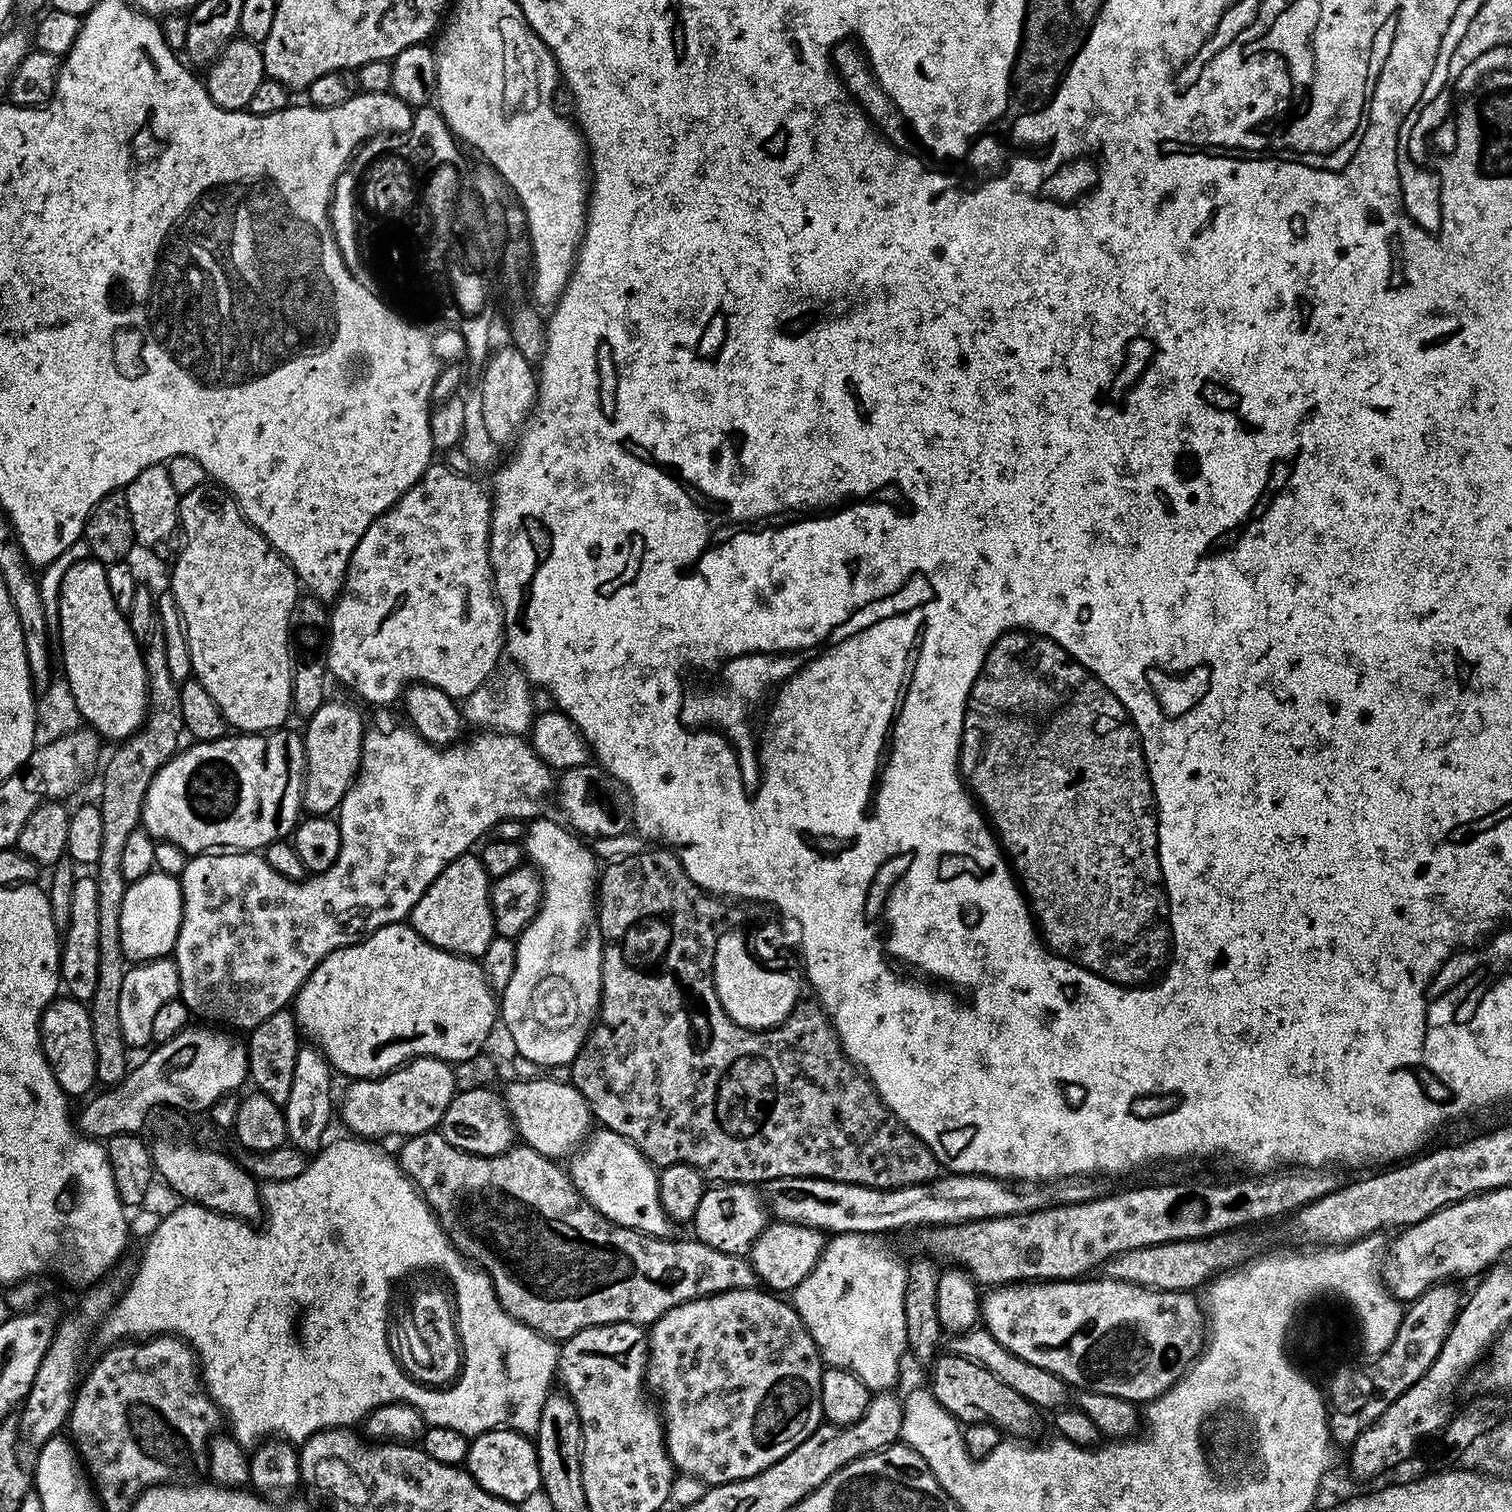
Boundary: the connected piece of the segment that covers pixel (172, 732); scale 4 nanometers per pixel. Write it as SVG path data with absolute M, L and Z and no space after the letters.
M159 626L148 636L142 655L147 672L149 712L140 730L115 747L117 749L102 774L102 790L98 799L102 814L102 853L94 870L98 886L98 983L88 1009L94 1035L96 1079L108 1088L120 1085L130 1070L126 1056L128 1047L122 1038L118 1011L122 978L126 971L126 957L121 950L120 916L121 902L128 884L121 870L122 851L130 834L139 827L141 806L154 774L176 754L180 736L185 731L179 685L170 674L165 635Z

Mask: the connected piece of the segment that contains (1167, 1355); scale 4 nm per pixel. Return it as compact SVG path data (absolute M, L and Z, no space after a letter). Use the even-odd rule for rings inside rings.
M1081 1278L1078 1280L1054 1280L1051 1282L1036 1282L1033 1284L1005 1285L989 1289L988 1297L979 1301L980 1316L983 1327L1008 1352L1024 1361L1048 1370L1059 1377L1066 1385L1081 1391L1113 1395L1114 1398L1131 1400L1137 1406L1147 1405L1158 1397L1164 1396L1184 1377L1184 1373L1196 1363L1206 1344L1206 1317L1202 1311L1199 1299L1195 1300L1192 1292L1155 1292L1153 1288L1143 1288L1137 1284L1127 1284L1121 1280L1099 1278Z

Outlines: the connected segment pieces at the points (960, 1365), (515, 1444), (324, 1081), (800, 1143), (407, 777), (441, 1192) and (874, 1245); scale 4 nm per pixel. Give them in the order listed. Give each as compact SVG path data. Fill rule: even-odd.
M955 1353L939 1355L931 1365L929 1389L937 1402L963 1425L990 1423L1003 1433L1020 1438L1024 1432L1024 1420L1035 1414L1035 1407L1018 1392L1006 1386L986 1368Z
M493 1428L490 1432L479 1432L471 1437L468 1445L468 1457L466 1459L466 1472L475 1480L476 1485L486 1490L491 1496L497 1496L503 1500L509 1500L514 1505L523 1505L524 1496L540 1488L540 1471L536 1465L536 1449L528 1444L521 1433L511 1428Z
M303 1045L296 1052L293 1085L290 1086L287 1102L282 1106L287 1143L300 1152L314 1154L323 1147L323 1138L331 1116L334 1116L334 1096L332 1100L332 1076L334 1072L320 1050L311 1045Z
M671 850L660 852L632 852L613 864L603 865L598 876L598 927L602 941L600 953L600 1007L598 1015L584 1039L583 1046L570 1065L570 1083L586 1098L588 1109L603 1127L626 1138L657 1169L675 1164L688 1164L703 1175L705 1181L726 1184L763 1186L770 1180L791 1176L813 1176L819 1180L846 1182L871 1188L905 1188L915 1184L929 1184L941 1175L942 1166L935 1154L901 1124L882 1102L867 1076L848 1059L832 1024L819 1003L796 1003L792 1013L779 1025L767 1031L752 1031L734 1023L715 997L712 963L716 943L725 927L725 901L700 888L686 874L682 862Z
M411 726L392 728L389 732L384 728L369 727L364 733L360 771L356 773L350 790L346 790L338 809L340 849L338 858L334 866L330 866L330 870L309 875L301 881L287 880L285 876L278 874L278 870L274 870L266 863L263 855L256 852L216 850L211 854L193 855L189 859L192 861L178 872L182 890L182 922L174 949L180 979L179 999L183 1000L189 1013L193 1017L201 1016L204 1019L201 1021L211 1022L216 1026L229 1024L232 1028L244 1028L243 1030L257 1028L262 1022L266 1022L266 1018L270 1018L270 1014L285 1011L293 1003L297 990L304 985L306 978L310 978L310 974L316 969L318 962L326 958L326 954L350 946L357 938L363 938L382 926L407 921L418 898L426 894L430 882L434 882L434 878L438 878L438 874L442 874L442 870L446 870L446 866L454 862L454 858L471 853L489 835L487 832L495 824L500 824L503 820L524 819L524 822L531 822L537 819L543 813L540 811L543 810L544 803L550 800L550 793L554 788L553 769L545 764L544 759L533 750L531 743L523 735L495 730L480 730L477 733L477 736L472 736L469 740L464 738L451 746L436 747L425 741Z
M433 1130L407 1137L398 1149L398 1163L405 1176L411 1180L417 1192L424 1197L424 1201L444 1227L444 1233L448 1236L452 1247L460 1253L461 1257L474 1263L491 1278L495 1294L506 1312L515 1320L522 1321L524 1325L530 1326L540 1335L554 1342L563 1342L572 1337L578 1330L594 1325L630 1323L650 1326L666 1310L673 1309L674 1306L681 1305L682 1302L712 1296L714 1293L728 1292L730 1289L750 1288L757 1283L751 1263L743 1255L726 1254L724 1251L714 1250L695 1238L676 1241L676 1238L645 1236L643 1232L635 1232L632 1228L618 1226L614 1222L610 1222L601 1212L594 1210L594 1206L590 1206L584 1201L584 1197L572 1185L567 1171L561 1165L559 1168L556 1165L559 1163L555 1159L538 1154L530 1147L513 1146L500 1156L479 1156L450 1146L450 1142L446 1142L446 1138L439 1130Z
M842 1232L827 1241L824 1253L814 1270L790 1293L790 1303L796 1309L805 1330L820 1351L825 1365L846 1369L874 1391L874 1378L890 1378L890 1368L901 1371L902 1354L907 1351L904 1298L907 1284L905 1265L888 1248L879 1244L879 1239L865 1238L859 1232Z

